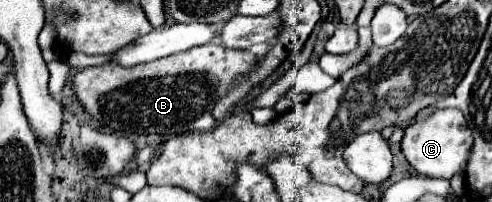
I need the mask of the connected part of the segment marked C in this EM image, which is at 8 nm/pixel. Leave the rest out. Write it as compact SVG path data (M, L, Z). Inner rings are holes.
M438 110L428 120L406 128L402 138L402 154L420 176L450 180L456 174L464 174L472 144L472 130L468 128L464 114L460 110Z

